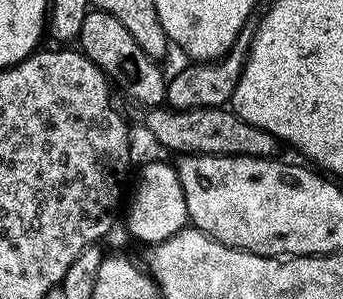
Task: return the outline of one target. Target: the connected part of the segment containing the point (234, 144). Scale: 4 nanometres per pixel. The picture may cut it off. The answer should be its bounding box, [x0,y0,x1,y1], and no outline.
[146,107,281,158]

